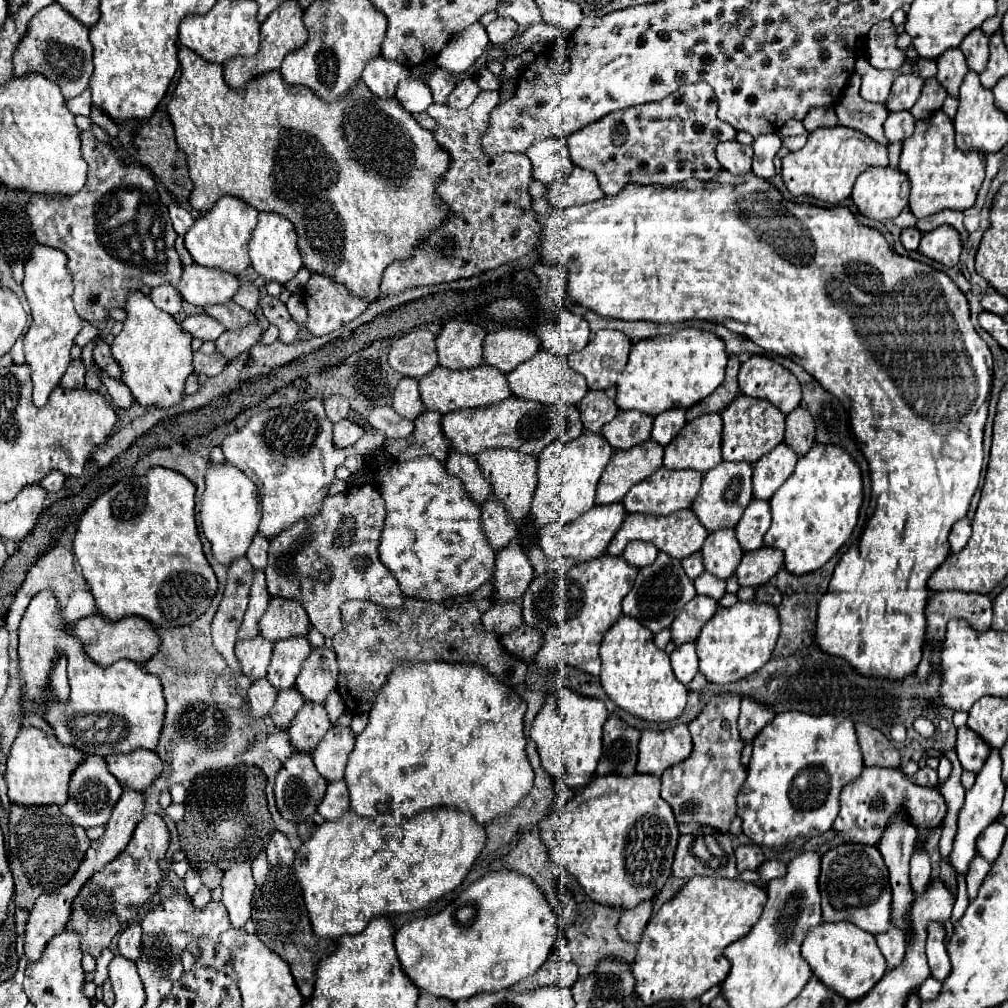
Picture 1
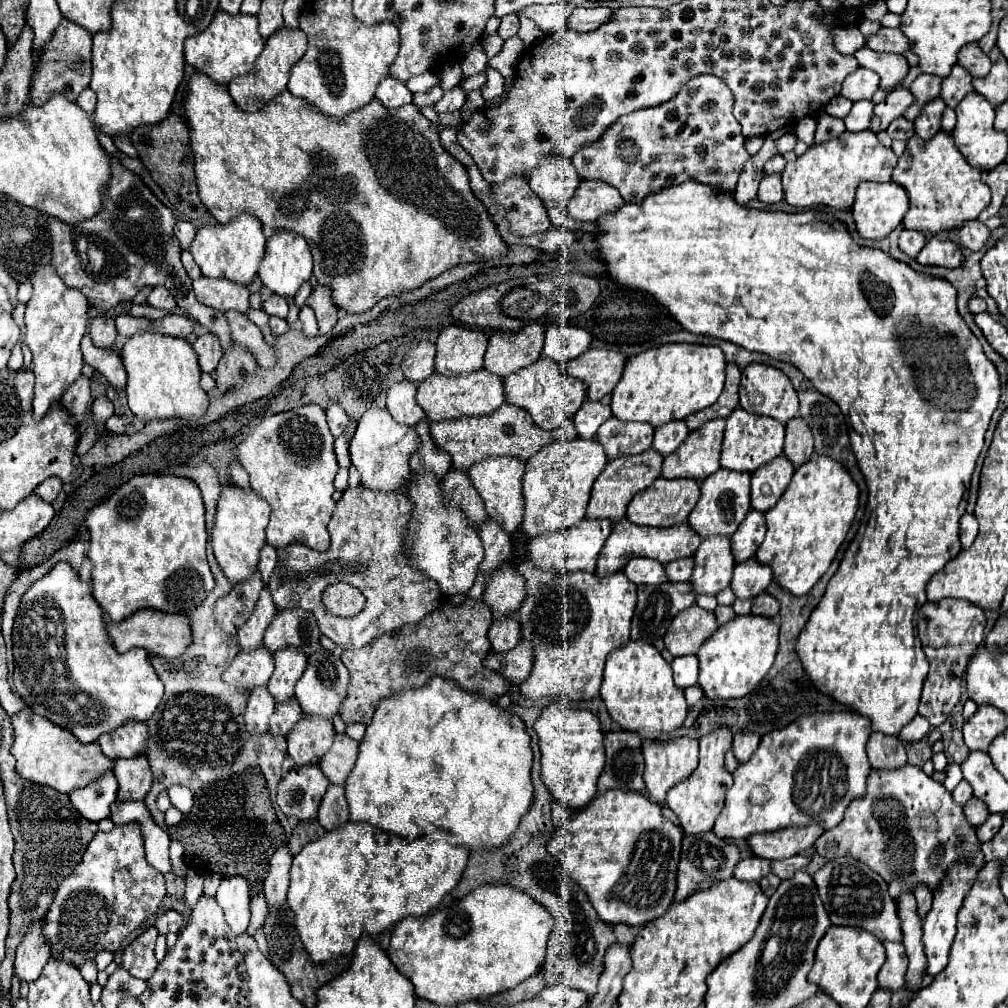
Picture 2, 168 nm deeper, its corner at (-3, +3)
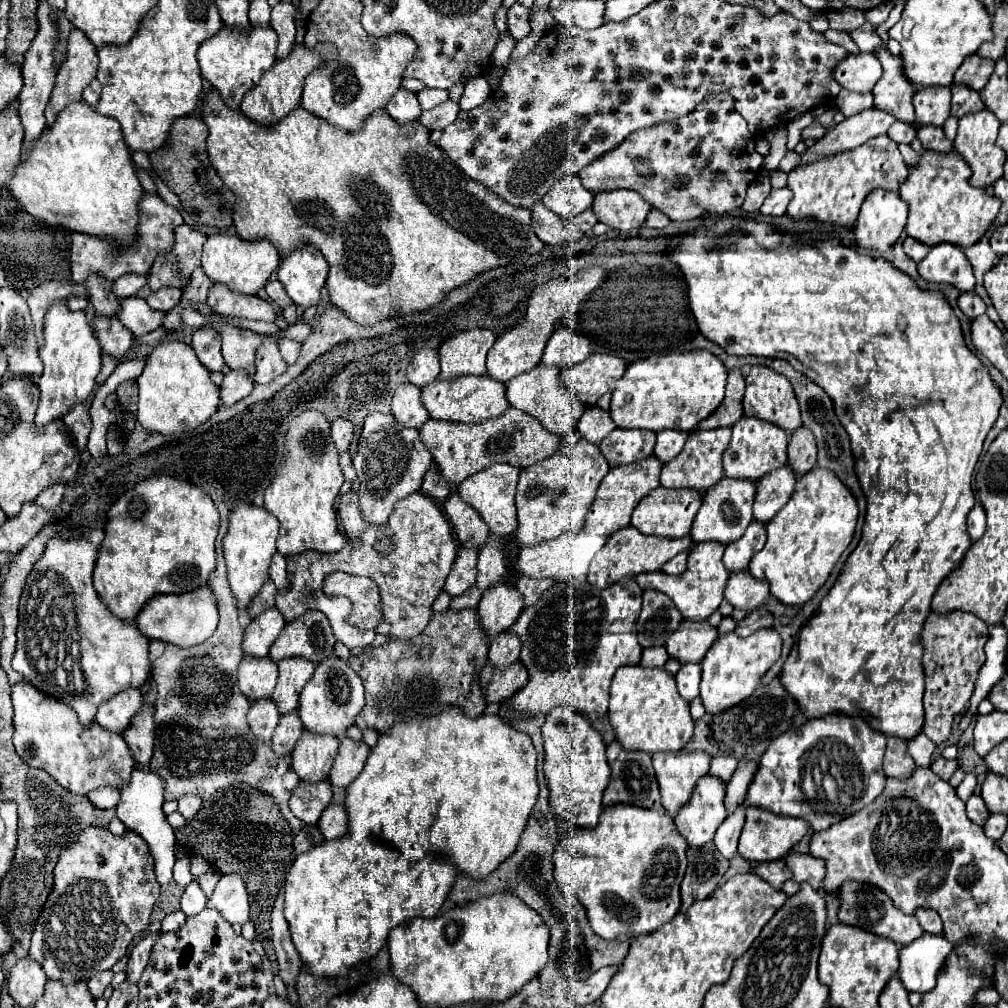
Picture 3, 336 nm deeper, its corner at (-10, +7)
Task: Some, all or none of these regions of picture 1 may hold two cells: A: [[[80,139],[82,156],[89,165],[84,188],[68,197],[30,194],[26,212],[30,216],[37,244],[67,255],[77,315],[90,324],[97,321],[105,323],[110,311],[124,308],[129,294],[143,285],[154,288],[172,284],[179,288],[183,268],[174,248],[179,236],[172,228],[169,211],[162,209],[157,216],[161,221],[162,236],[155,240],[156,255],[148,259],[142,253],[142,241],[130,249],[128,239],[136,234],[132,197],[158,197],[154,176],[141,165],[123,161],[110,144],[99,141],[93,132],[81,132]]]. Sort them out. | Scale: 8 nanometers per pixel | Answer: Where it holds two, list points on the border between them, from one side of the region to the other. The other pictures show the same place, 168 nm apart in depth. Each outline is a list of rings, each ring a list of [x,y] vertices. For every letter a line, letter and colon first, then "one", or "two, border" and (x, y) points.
A: one

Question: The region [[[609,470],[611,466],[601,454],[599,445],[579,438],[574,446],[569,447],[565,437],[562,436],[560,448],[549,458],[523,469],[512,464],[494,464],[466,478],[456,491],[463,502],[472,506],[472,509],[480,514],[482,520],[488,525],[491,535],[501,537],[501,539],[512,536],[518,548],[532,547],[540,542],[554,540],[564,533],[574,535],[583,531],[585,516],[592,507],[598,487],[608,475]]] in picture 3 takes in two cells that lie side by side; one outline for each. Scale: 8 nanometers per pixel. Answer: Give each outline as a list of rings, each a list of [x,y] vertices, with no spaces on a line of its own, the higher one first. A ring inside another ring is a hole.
[[[564,436],[555,454],[521,469],[515,494],[518,526],[512,535],[517,547],[532,547],[564,533],[574,535],[583,531],[585,516],[609,470],[611,466],[601,454],[599,445],[579,438],[569,447]]]
[[[494,464],[466,478],[456,488],[460,499],[480,514],[482,520],[488,525],[491,535],[501,537],[501,539],[511,537],[518,526],[515,494],[520,471],[521,468],[512,464]]]

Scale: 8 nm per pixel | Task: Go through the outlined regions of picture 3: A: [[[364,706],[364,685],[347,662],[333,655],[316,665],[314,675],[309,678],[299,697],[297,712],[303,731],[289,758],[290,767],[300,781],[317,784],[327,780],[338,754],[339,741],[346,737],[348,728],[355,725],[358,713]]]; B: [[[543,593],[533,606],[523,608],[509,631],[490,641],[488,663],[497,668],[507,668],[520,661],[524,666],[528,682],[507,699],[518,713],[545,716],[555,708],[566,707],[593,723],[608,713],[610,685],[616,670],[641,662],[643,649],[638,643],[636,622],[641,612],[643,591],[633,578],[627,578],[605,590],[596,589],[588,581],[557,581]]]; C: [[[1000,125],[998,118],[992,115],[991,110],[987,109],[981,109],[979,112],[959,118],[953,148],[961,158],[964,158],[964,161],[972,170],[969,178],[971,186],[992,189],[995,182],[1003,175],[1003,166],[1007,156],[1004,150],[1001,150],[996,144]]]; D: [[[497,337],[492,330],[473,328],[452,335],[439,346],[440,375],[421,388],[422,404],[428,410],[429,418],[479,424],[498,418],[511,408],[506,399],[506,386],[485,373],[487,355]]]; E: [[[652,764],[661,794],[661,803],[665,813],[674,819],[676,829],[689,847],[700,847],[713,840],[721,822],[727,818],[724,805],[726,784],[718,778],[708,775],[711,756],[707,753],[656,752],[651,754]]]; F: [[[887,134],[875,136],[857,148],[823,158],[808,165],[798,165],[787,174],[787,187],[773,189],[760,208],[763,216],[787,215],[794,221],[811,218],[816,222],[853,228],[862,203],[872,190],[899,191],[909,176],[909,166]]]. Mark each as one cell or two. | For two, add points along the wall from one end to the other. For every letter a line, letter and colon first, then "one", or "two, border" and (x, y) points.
A: two, border (303, 729), (314, 733), (334, 735), (339, 740)
B: two, border (509, 631), (521, 643), (519, 660)
C: one
D: two, border (485, 373), (481, 375), (460, 375), (451, 379), (438, 379)
E: two, border (706, 772), (695, 784), (688, 800), (673, 818)
F: two, border (788, 187), (792, 197), (787, 205), (786, 214)

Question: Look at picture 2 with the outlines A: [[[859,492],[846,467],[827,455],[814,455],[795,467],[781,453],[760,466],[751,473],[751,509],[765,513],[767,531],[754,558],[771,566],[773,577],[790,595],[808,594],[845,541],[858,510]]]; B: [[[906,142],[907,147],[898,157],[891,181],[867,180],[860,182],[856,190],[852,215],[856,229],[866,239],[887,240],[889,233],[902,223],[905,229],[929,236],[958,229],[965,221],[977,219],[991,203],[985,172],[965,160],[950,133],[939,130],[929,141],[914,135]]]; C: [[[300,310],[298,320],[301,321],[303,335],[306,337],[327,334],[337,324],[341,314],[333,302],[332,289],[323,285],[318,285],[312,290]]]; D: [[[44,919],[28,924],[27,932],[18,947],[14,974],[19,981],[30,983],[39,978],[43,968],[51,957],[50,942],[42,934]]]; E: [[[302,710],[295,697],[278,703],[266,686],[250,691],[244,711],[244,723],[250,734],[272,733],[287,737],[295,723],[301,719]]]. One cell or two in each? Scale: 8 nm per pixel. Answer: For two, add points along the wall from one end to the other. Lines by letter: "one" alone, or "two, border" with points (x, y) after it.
A: two, border (796, 467), (779, 499), (765, 513)
B: two, border (891, 181), (899, 184), (908, 196), (908, 206), (901, 220), (902, 222)
C: two, border (305, 303), (314, 311), (318, 334)
D: one
E: two, border (277, 702), (269, 717), (269, 731)

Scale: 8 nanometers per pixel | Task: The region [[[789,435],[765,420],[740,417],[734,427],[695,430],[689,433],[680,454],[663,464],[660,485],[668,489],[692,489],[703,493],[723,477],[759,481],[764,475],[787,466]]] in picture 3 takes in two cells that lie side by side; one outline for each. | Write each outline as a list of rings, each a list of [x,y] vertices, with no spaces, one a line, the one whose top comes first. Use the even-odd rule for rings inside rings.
[[[740,417],[731,427],[731,440],[723,455],[724,477],[755,483],[764,475],[787,466],[788,439],[787,432],[774,424],[757,418]]]
[[[731,427],[689,433],[680,454],[663,464],[660,485],[668,489],[692,489],[703,493],[724,477],[723,455],[731,440]]]

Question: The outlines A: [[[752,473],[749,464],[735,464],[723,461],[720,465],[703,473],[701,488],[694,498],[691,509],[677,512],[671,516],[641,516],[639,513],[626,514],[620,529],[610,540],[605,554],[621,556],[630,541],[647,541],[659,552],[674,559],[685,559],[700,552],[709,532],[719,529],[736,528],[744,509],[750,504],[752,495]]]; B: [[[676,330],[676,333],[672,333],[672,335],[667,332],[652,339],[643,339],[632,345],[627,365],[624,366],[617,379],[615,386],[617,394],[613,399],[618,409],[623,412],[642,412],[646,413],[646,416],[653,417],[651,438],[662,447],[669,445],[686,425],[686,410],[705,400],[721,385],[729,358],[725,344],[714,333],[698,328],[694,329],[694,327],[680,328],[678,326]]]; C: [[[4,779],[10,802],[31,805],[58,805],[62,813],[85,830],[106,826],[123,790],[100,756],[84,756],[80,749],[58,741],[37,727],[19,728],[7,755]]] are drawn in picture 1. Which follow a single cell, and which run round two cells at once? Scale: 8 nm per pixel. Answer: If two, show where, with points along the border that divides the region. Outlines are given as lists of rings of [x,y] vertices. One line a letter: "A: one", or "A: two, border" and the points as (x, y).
A: two, border (691, 508), (699, 523), (708, 532)
B: two, border (685, 410), (681, 407), (674, 407), (660, 412), (653, 417)
C: two, border (85, 756), (70, 777), (67, 798), (61, 806)

